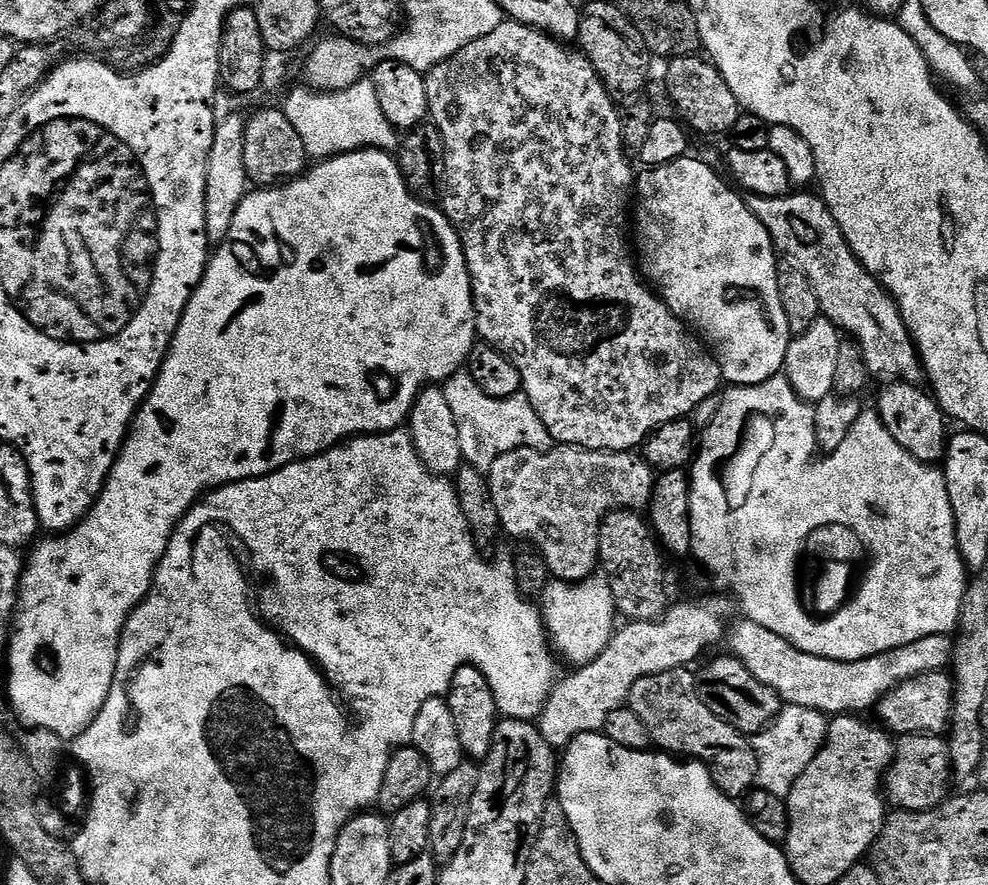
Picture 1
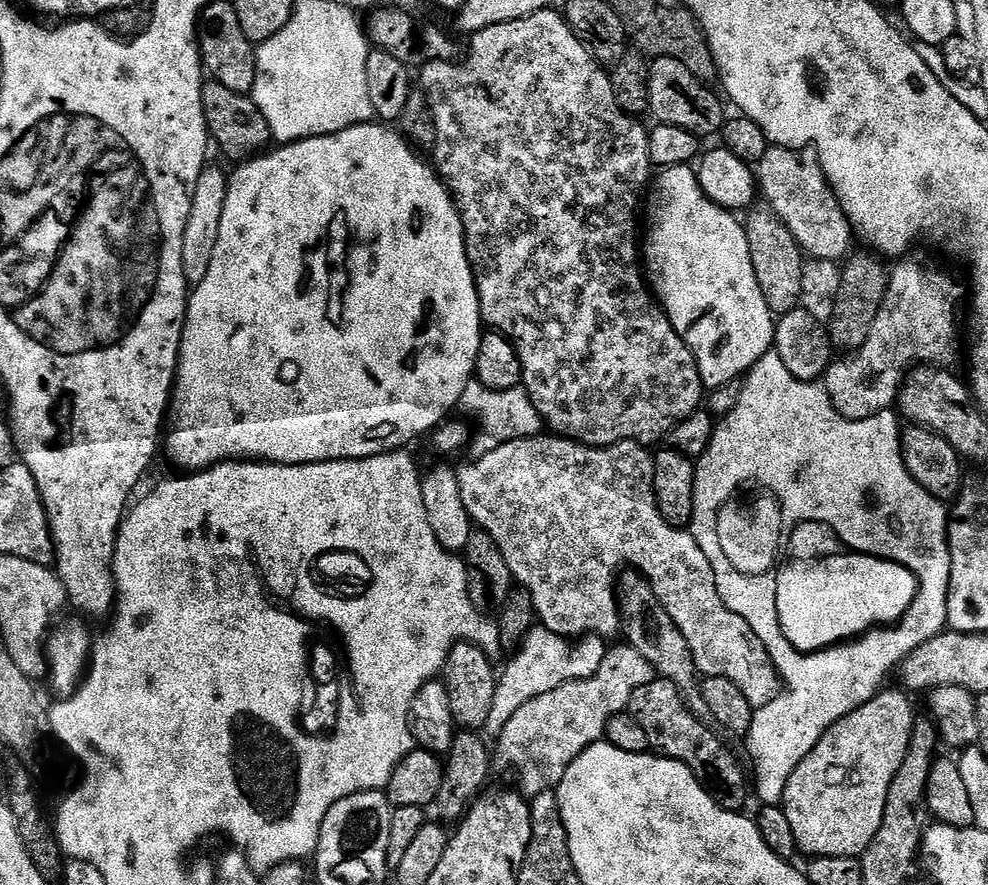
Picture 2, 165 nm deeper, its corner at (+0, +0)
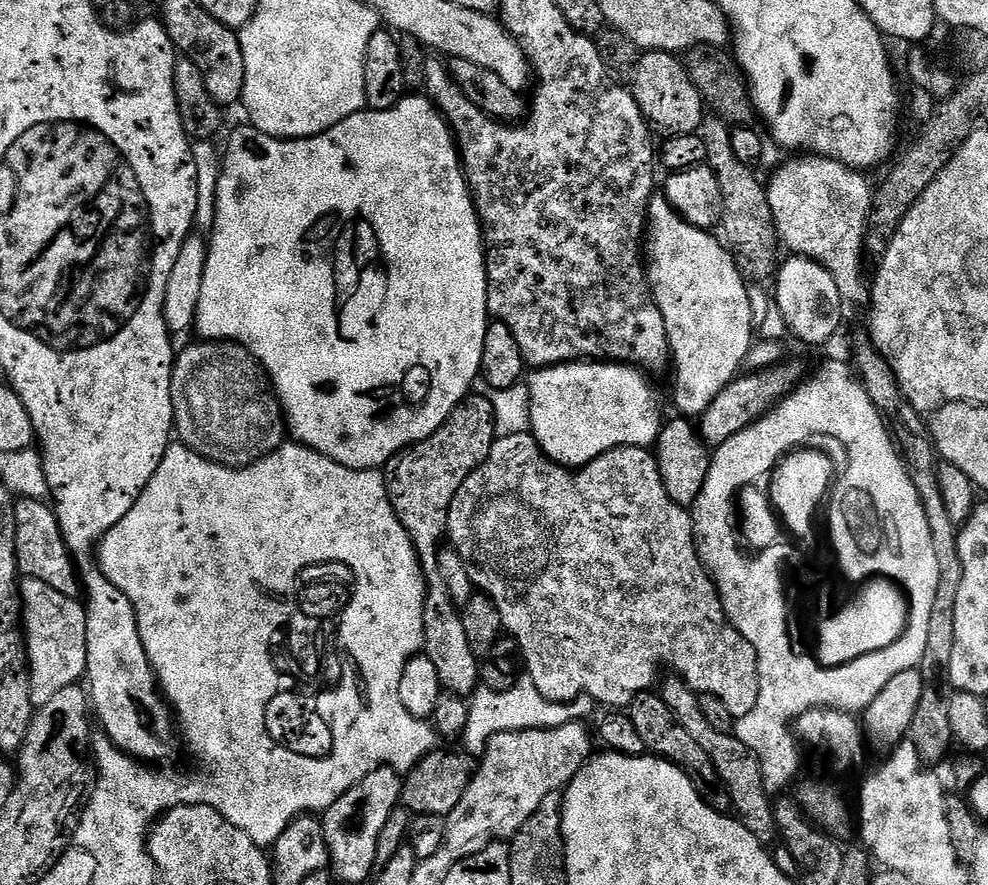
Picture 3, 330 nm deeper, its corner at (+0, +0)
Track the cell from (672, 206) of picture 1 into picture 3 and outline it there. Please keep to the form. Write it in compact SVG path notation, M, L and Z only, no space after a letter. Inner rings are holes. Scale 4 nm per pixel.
M663 194L653 195L648 203L646 275L654 302L658 310L662 310L662 322L666 322L670 360L674 368L676 364L676 389L672 392L672 400L681 417L699 418L706 406L710 406L710 402L726 390L731 380L736 379L743 369L746 354L752 349L754 325L748 297L749 285L741 276L732 255L720 245L715 235L686 223Z

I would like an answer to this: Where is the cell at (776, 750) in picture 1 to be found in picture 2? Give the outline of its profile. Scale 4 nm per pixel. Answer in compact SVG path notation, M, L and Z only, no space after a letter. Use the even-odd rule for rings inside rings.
M775 351L767 352L766 355L757 364L755 364L749 372L746 374L746 379L744 380L744 389L742 390L742 398L738 398L738 406L734 406L734 410L730 410L730 414L726 417L723 417L717 423L716 429L714 430L714 434L710 438L710 446L707 448L705 452L695 461L696 466L696 481L694 482L694 514L692 515L692 523L690 525L690 531L692 533L692 537L694 538L694 542L698 542L698 546L702 546L702 554L706 554L707 560L710 562L710 566L714 570L714 582L716 583L716 589L718 590L718 594L722 598L722 602L730 609L734 610L734 614L738 614L742 617L743 620L750 626L750 630L754 630L754 634L758 634L758 638L764 645L766 646L766 650L770 654L770 658L774 662L774 666L776 667L776 672L779 673L781 678L782 691L780 696L774 702L770 702L766 706L762 706L756 711L753 711L752 714L752 725L750 726L750 730L746 734L746 740L748 740L748 752L752 755L752 760L756 763L756 776L754 772L754 796L755 796L755 788L756 788L756 796L758 799L761 800L761 805L779 805L781 801L784 799L784 795L786 794L786 786L790 782L790 774L794 774L794 770L796 767L800 765L802 762L802 758L806 758L806 754L810 754L810 750L814 750L814 746L817 742L822 738L822 734L826 731L830 725L834 722L838 722L843 718L843 716L848 716L851 712L855 710L858 706L862 706L866 702L870 702L870 698L874 698L876 693L881 691L885 687L884 679L887 678L888 675L895 673L902 661L907 658L914 650L918 650L918 646L922 646L922 642L928 642L930 638L934 638L942 631L945 631L947 622L948 622L948 587L950 586L950 550L948 549L948 518L950 515L949 509L946 507L945 501L939 500L938 498L934 498L926 489L922 486L918 486L918 482L914 482L914 478L910 474L910 470L906 470L906 462L902 458L902 454L900 453L900 434L902 431L902 424L901 421L898 419L897 413L895 411L889 410L887 412L879 412L878 414L874 414L870 418L862 418L861 420L851 420L850 418L846 418L842 414L838 414L838 410L835 406L832 405L830 402L830 394L824 388L823 383L820 382L813 382L810 380L799 380L798 378L794 378L794 374L790 374L790 370L786 370L786 366L782 362L782 358L780 355ZM744 480L757 480L758 483L761 484L764 488L769 488L767 490L773 497L778 498L779 508L780 511L783 513L783 527L786 529L787 535L792 535L793 544L790 546L790 556L798 556L798 554L813 554L810 558L809 562L806 562L806 576L800 580L800 596L799 600L802 604L806 603L806 610L808 612L812 612L814 610L814 606L812 606L812 600L822 600L822 602L828 602L825 605L828 610L832 608L832 612L836 612L838 614L838 610L840 610L840 616L834 616L834 618L840 618L840 620L836 620L836 622L842 622L842 628L844 628L844 622L848 624L850 622L850 618L854 620L854 616L852 614L860 614L860 610L864 610L862 614L877 614L879 616L879 620L875 623L874 626L870 626L869 629L862 628L862 632L860 632L860 636L842 636L840 638L840 642L833 642L833 644L829 645L817 645L817 646L809 646L807 649L799 649L799 647L795 647L793 643L786 638L785 632L783 627L781 627L782 623L782 616L781 610L778 606L778 578L776 577L775 571L770 571L768 573L764 573L761 576L747 576L746 574L739 573L738 570L734 568L730 564L729 559L726 558L725 551L722 550L721 543L718 542L718 516L720 509L723 508L725 504L733 499L736 496L735 492L739 490L740 487L743 486ZM886 600L895 600L896 603L902 604L902 606L892 615L888 616L886 614Z

